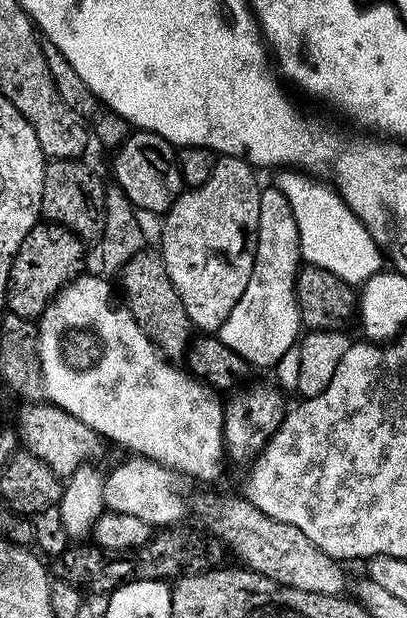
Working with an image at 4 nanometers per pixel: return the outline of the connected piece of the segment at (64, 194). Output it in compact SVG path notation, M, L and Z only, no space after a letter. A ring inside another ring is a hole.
M56 159L48 162L45 169L45 185L41 185L41 215L44 220L60 223L84 241L98 240L105 229L105 193L107 187L95 171L90 171L79 159Z

